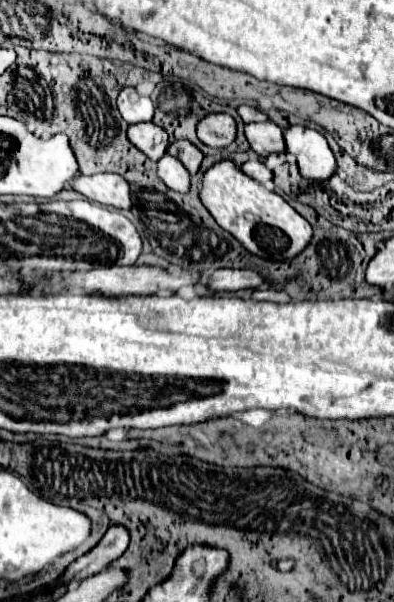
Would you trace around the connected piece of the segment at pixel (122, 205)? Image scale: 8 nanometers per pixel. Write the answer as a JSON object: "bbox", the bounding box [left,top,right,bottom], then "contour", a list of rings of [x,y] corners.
{"bbox":[72,173,132,209],"contour":[[[102,173],[102,175],[78,175],[72,181],[74,191],[82,193],[86,199],[96,201],[100,205],[116,207],[116,209],[130,209],[132,207],[132,195],[130,185],[122,175]]]}

